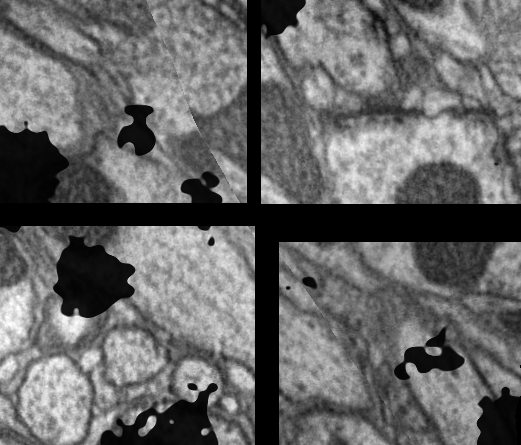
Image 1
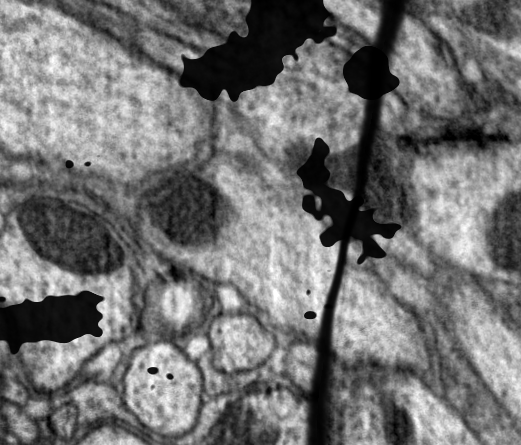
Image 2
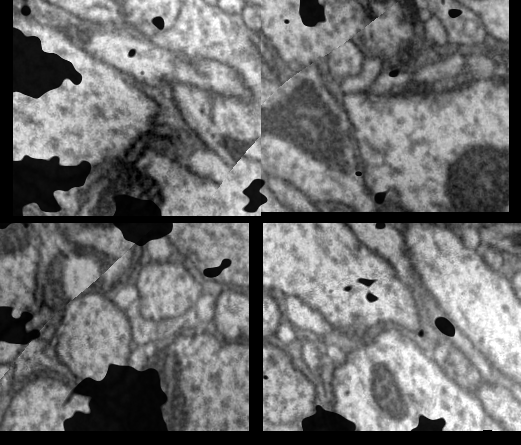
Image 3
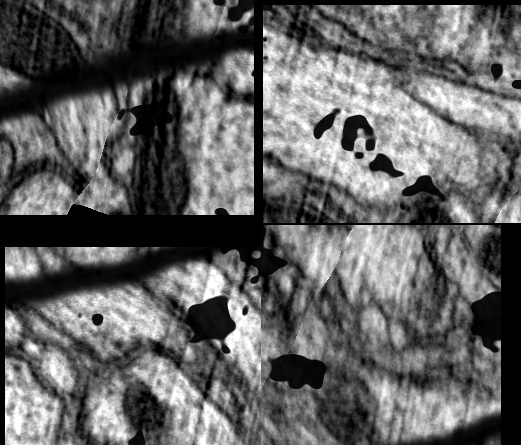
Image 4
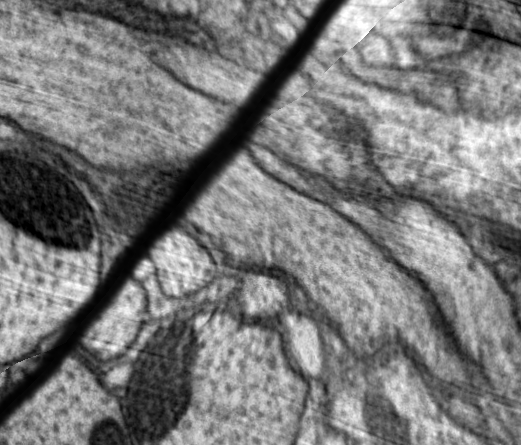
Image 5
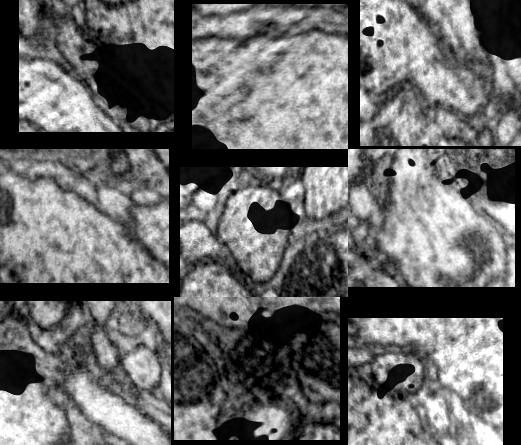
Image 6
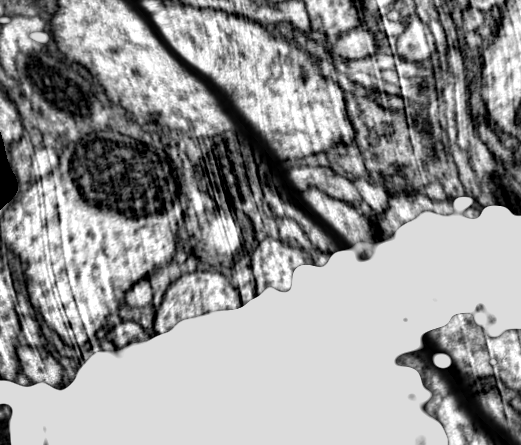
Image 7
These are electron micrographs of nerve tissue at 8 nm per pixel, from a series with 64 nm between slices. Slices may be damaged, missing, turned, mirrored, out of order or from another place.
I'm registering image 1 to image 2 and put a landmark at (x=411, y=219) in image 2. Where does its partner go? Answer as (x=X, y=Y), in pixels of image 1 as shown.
(x=325, y=191)

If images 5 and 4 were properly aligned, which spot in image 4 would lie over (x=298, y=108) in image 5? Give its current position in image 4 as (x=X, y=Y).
(x=310, y=398)

